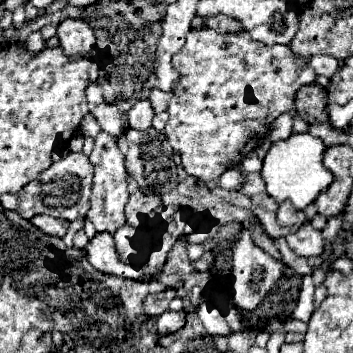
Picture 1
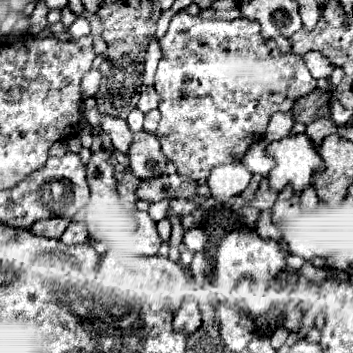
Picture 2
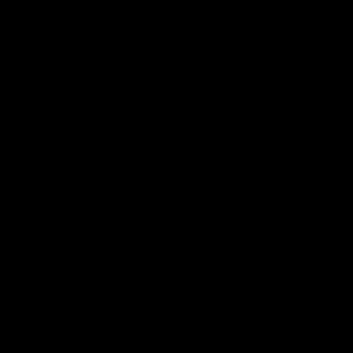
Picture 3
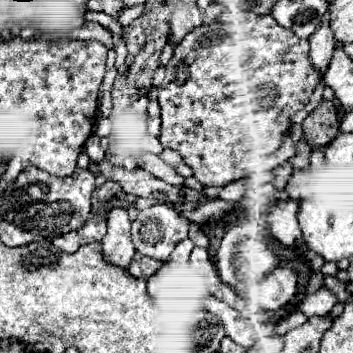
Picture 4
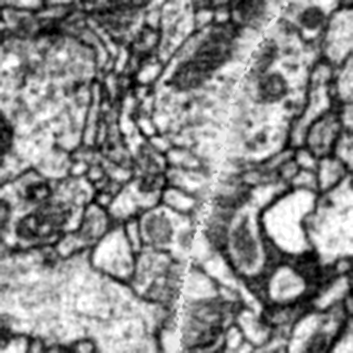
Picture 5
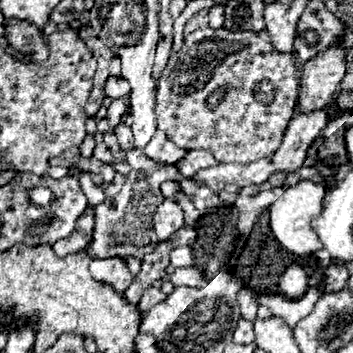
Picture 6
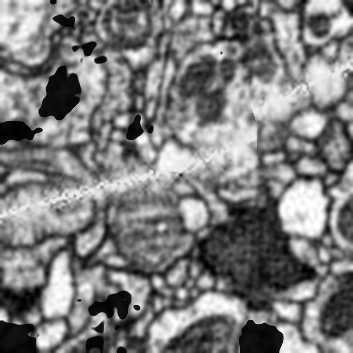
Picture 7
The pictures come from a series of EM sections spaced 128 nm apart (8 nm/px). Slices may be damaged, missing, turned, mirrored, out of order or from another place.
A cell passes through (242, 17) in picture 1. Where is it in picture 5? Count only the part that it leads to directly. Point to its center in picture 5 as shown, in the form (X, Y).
(311, 17)

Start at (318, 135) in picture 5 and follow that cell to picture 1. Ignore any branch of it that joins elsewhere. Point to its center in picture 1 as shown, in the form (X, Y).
(311, 104)

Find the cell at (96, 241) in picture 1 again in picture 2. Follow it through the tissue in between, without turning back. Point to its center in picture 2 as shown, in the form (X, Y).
(149, 271)

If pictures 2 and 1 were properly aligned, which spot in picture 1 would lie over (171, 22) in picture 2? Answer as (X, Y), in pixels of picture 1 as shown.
(178, 24)

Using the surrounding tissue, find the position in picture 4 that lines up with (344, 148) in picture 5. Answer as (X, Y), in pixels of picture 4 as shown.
(340, 149)

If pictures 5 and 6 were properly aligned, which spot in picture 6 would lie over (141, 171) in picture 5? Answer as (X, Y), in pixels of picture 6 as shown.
(137, 173)

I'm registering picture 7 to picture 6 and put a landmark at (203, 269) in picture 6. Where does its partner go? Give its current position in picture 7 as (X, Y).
(220, 269)

